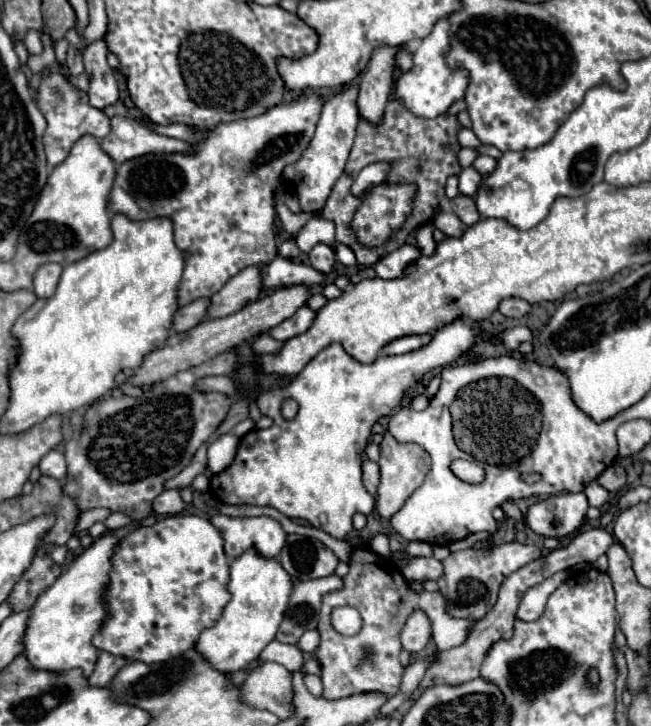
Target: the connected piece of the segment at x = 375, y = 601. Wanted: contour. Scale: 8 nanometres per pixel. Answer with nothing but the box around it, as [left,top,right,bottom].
[315,547,471,699]

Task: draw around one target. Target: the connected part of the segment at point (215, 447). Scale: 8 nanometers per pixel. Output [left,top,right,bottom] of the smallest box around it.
[207,433,239,475]

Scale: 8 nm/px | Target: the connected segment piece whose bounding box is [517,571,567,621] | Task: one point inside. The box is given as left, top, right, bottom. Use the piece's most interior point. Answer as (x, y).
(533, 601)

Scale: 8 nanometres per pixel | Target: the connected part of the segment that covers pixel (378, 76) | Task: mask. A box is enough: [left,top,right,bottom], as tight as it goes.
[357,47,395,123]

